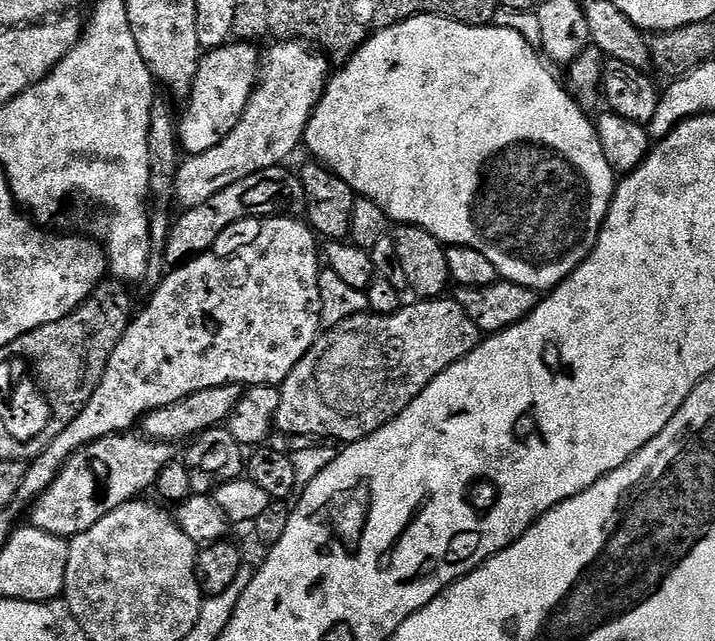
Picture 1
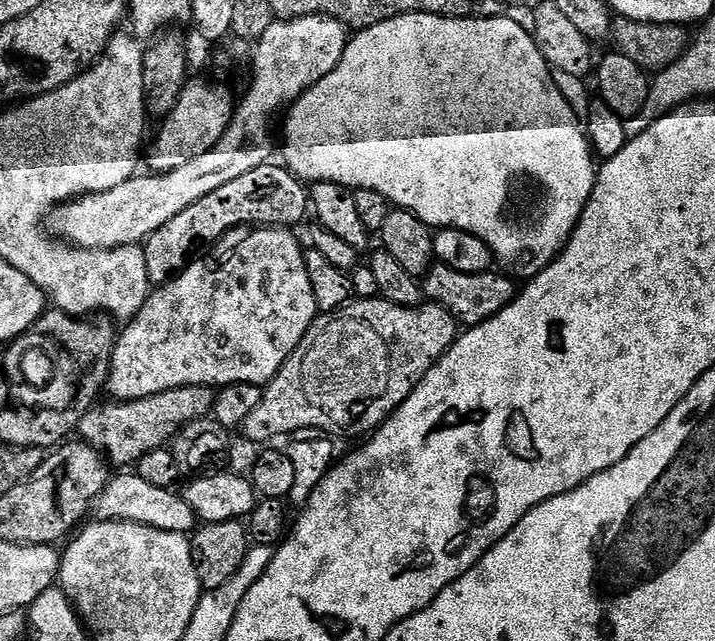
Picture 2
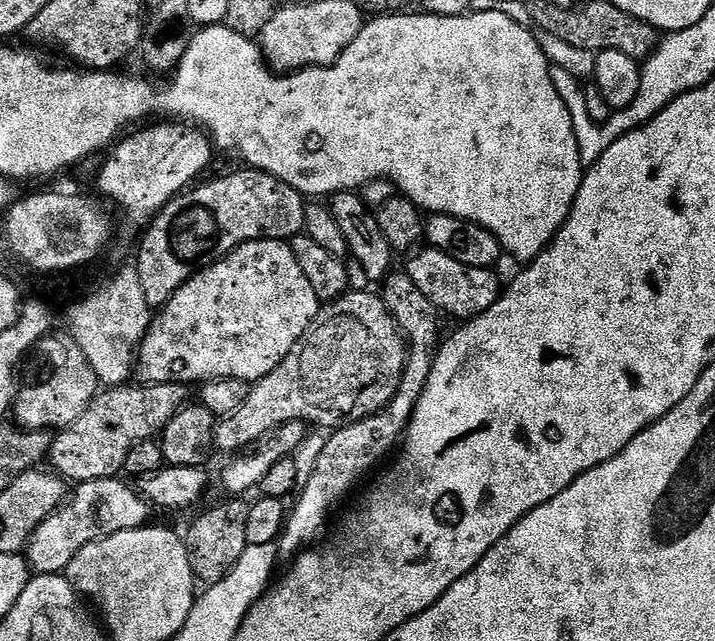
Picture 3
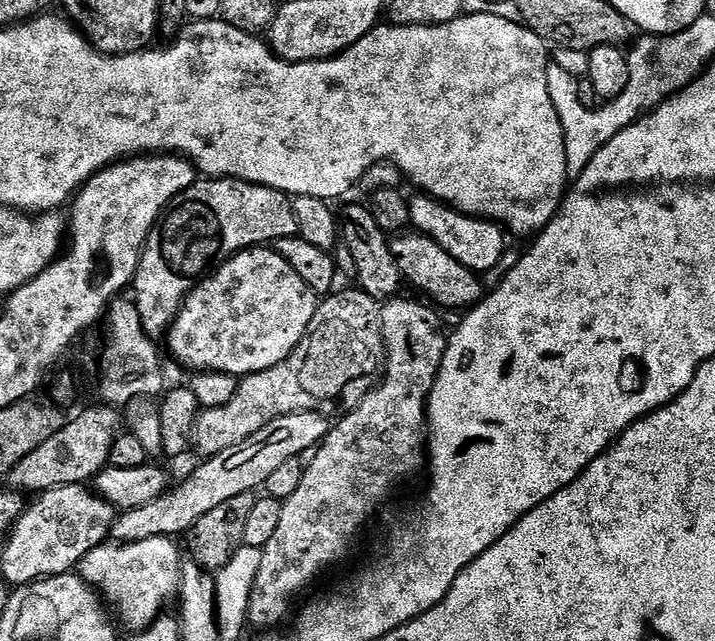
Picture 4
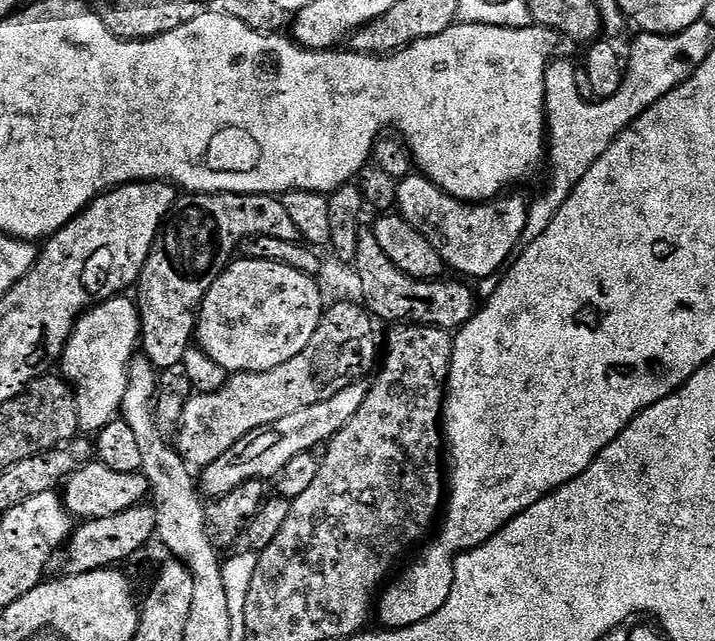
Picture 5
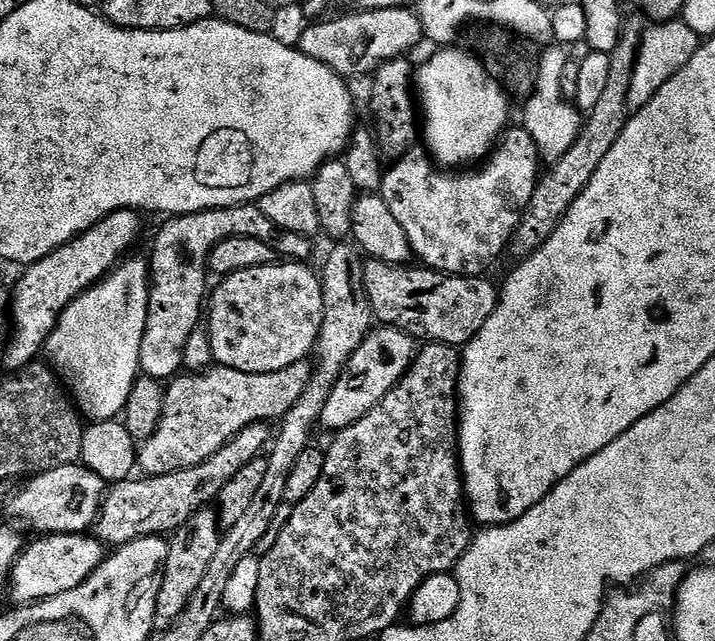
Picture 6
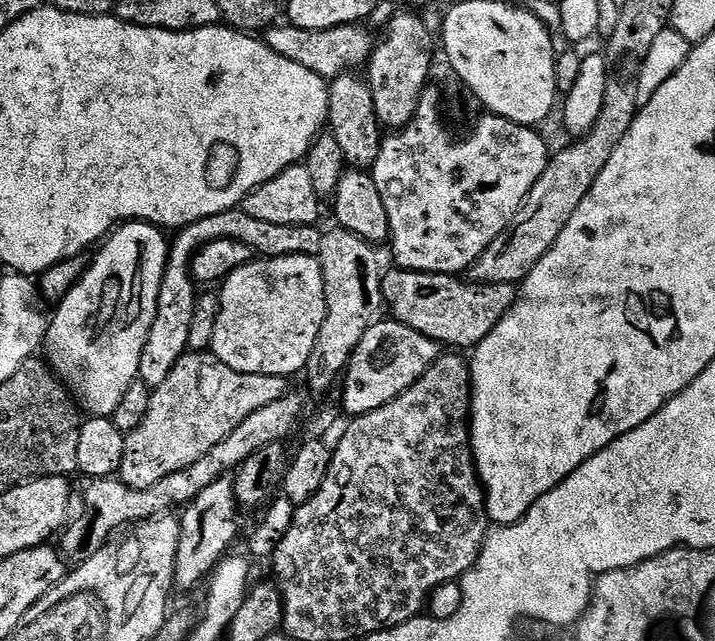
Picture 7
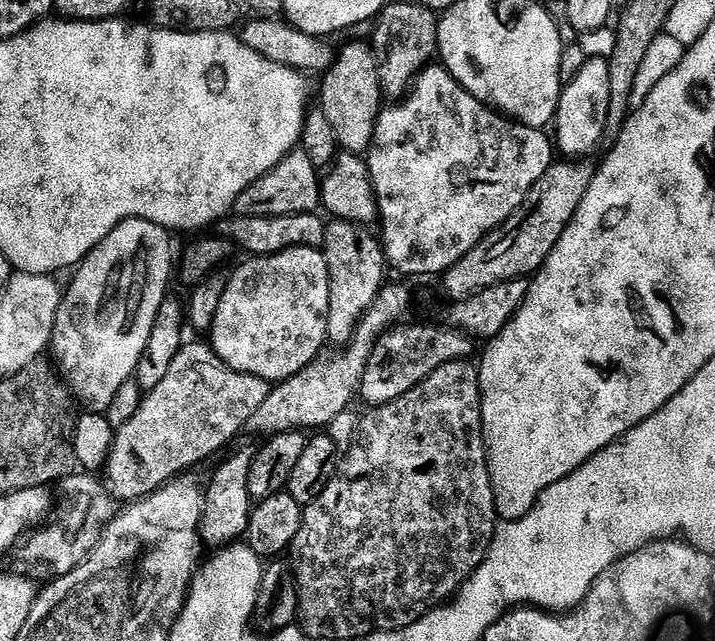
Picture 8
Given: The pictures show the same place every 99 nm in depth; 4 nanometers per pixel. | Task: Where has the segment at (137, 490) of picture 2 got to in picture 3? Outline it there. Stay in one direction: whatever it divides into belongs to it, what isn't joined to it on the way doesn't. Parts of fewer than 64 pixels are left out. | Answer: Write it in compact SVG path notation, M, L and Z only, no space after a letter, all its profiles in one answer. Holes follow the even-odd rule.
M120 478L85 480L75 485L76 493L73 496L71 493L70 498L43 520L26 545L26 559L33 573L46 576L63 573L82 546L90 546L90 542L122 530L143 528L149 523L148 501L133 485L132 489L122 481Z

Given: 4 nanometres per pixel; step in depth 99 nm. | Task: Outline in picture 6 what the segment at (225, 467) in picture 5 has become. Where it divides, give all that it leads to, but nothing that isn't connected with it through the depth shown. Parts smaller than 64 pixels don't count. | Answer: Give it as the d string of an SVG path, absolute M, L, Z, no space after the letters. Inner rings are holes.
M383 326L373 327L362 346L351 349L352 357L340 375L339 382L330 394L330 402L326 402L326 410L322 417L323 427L339 430L349 428L354 422L366 418L374 406L390 394L395 384L408 373L418 351L417 341L397 328Z

